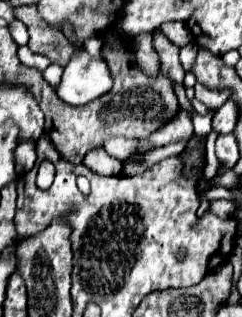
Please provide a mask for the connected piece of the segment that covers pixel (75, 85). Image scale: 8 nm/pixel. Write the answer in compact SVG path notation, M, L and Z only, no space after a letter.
M78 47L76 57L66 65L60 85L56 87L58 97L70 105L90 103L112 89L112 73L104 59L90 57Z

